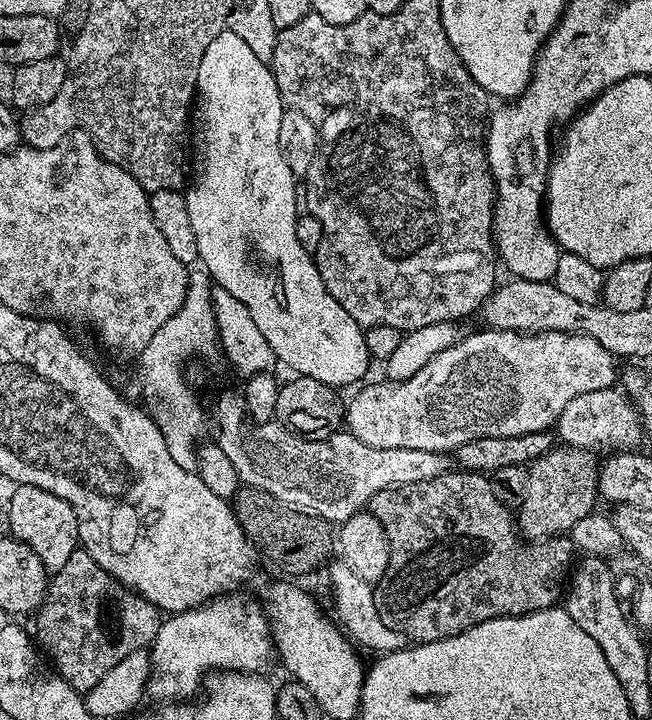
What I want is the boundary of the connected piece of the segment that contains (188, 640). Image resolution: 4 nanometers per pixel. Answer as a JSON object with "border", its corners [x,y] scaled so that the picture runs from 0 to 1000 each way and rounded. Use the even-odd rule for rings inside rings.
{"border":[[[345,825],[339,829],[333,829],[331,832],[321,835],[317,839],[311,842],[298,842],[291,847],[285,847],[284,850],[273,850],[264,854],[259,854],[256,860],[247,865],[245,874],[242,875],[242,881],[239,882],[239,888],[233,890],[230,896],[230,961],[232,965],[239,967],[252,967],[245,969],[256,969],[264,975],[282,975],[290,969],[288,967],[294,967],[301,960],[308,960],[310,946],[324,935],[327,931],[342,931],[347,933],[377,933],[382,936],[397,935],[399,928],[405,928],[411,922],[411,915],[419,915],[420,911],[420,896],[417,893],[417,881],[414,876],[414,868],[411,865],[411,857],[408,854],[406,846],[403,843],[399,844],[391,839],[387,833],[379,833],[377,829],[368,828],[370,825]]]}

